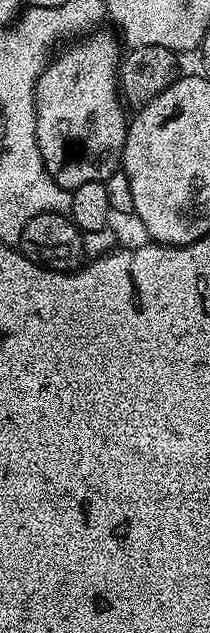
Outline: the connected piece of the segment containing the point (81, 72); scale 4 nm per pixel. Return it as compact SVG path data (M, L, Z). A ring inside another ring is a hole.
M98 28L70 41L65 47L66 50L59 56L57 54L38 76L33 103L37 113L35 136L45 170L55 180L55 184L72 191L79 188L79 184L104 183L118 173L129 128L127 114L125 118L126 107L123 105L121 91L117 89L117 71L121 69L123 57L123 46L118 35L113 32L108 34L105 28Z

